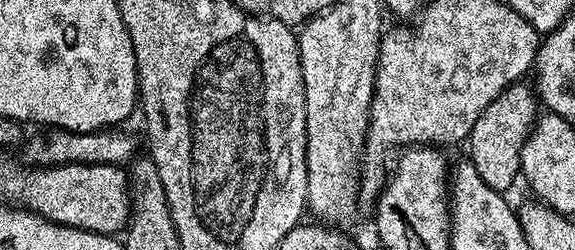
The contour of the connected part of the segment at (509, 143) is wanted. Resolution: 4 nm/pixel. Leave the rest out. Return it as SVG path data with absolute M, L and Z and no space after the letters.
M514 83L489 104L471 129L467 140L468 160L472 161L475 171L479 171L479 179L496 193L509 191L519 181L523 143L529 138L538 116L539 101L534 90L530 86L528 89L525 83Z

